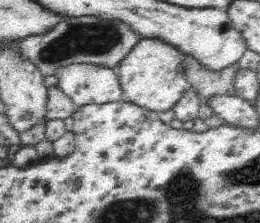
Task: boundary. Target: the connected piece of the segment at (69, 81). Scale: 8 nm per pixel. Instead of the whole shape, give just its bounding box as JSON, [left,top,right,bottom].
[53,63,125,107]

